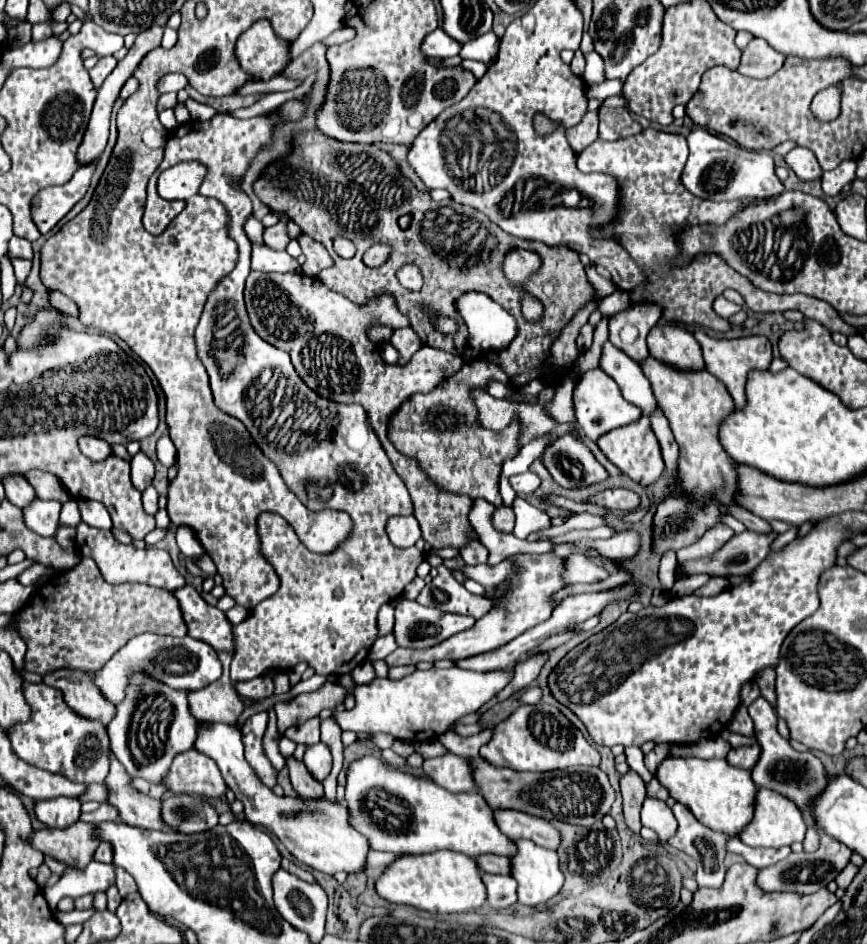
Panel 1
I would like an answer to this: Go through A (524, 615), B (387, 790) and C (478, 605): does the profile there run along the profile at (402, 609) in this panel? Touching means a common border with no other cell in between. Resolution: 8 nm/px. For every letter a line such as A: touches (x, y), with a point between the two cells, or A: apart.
A: touches (438, 642)
B: apart
C: touches (445, 611)

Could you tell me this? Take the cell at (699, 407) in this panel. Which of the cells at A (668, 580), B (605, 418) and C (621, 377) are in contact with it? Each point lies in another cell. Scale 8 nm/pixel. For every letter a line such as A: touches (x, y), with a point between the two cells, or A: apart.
A: touches (669, 549)
B: apart
C: touches (649, 383)

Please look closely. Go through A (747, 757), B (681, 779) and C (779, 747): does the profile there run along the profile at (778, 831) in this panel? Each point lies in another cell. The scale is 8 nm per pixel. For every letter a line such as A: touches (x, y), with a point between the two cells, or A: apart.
A: apart
B: touches (752, 814)
C: touches (785, 796)

